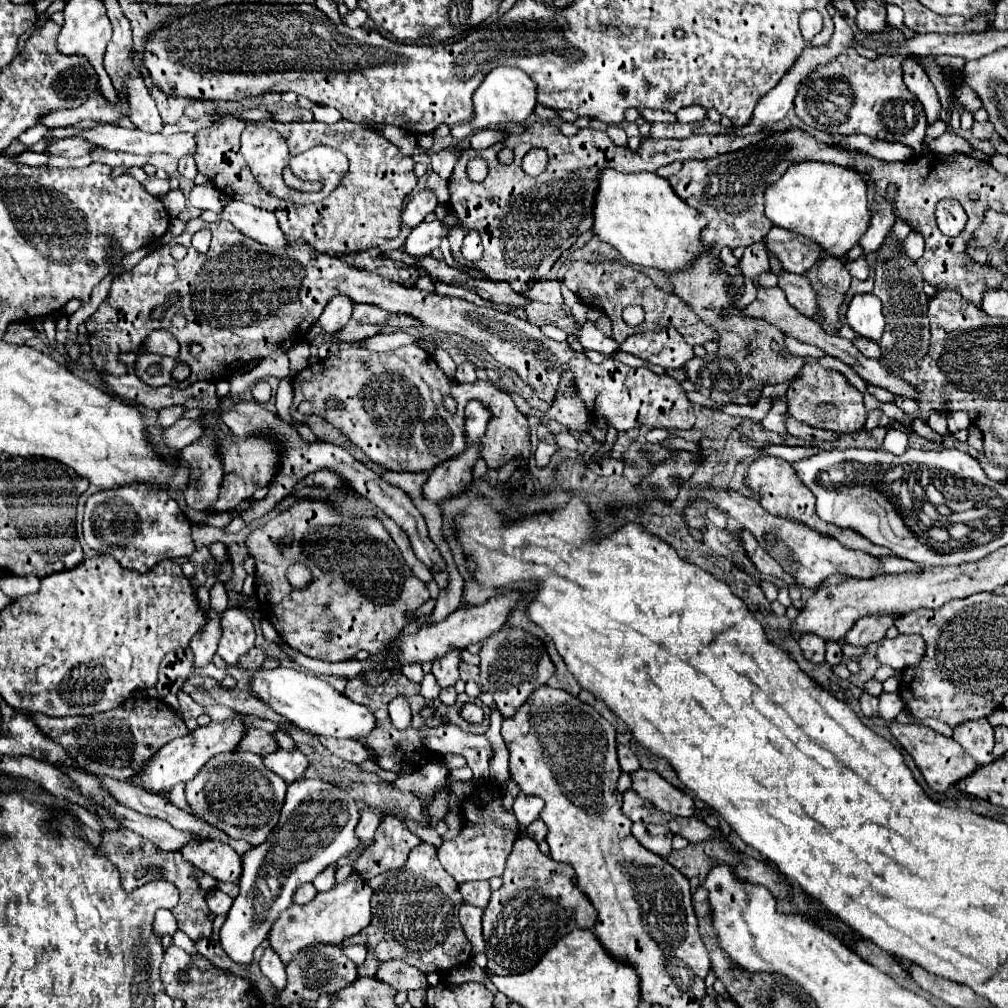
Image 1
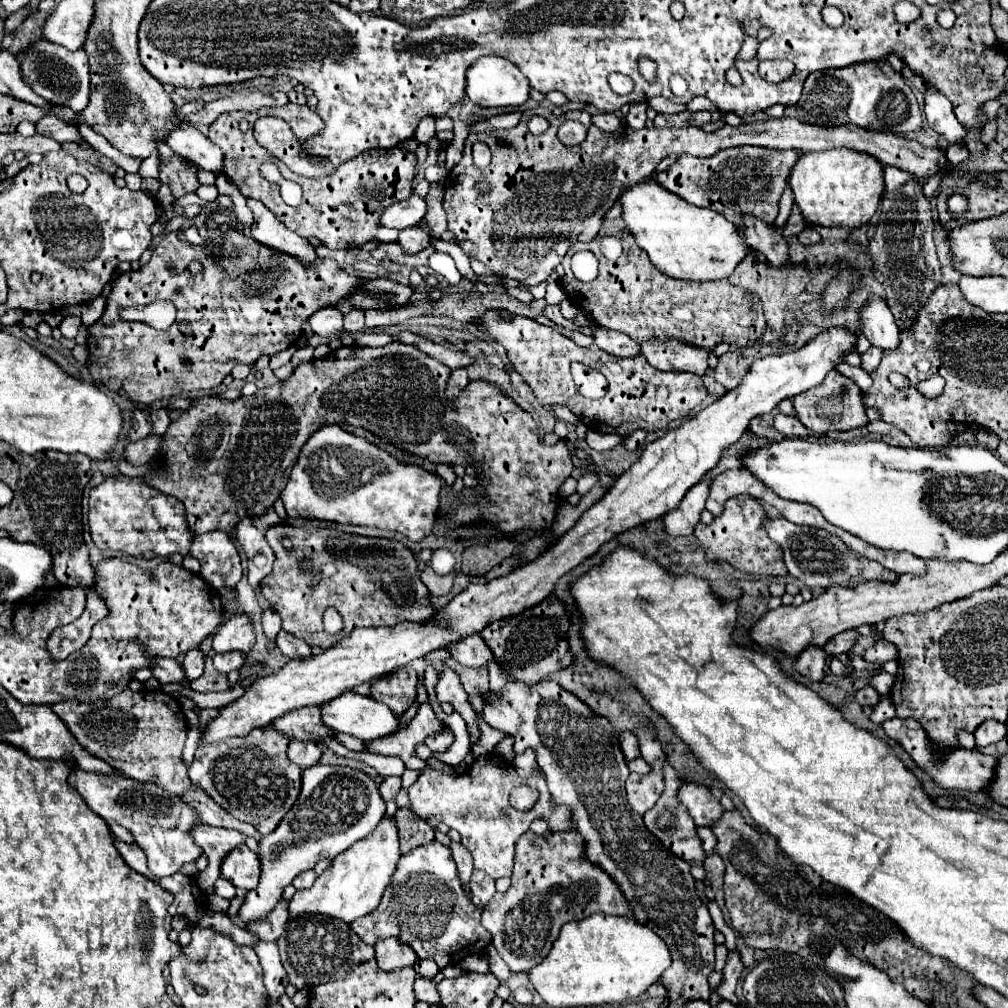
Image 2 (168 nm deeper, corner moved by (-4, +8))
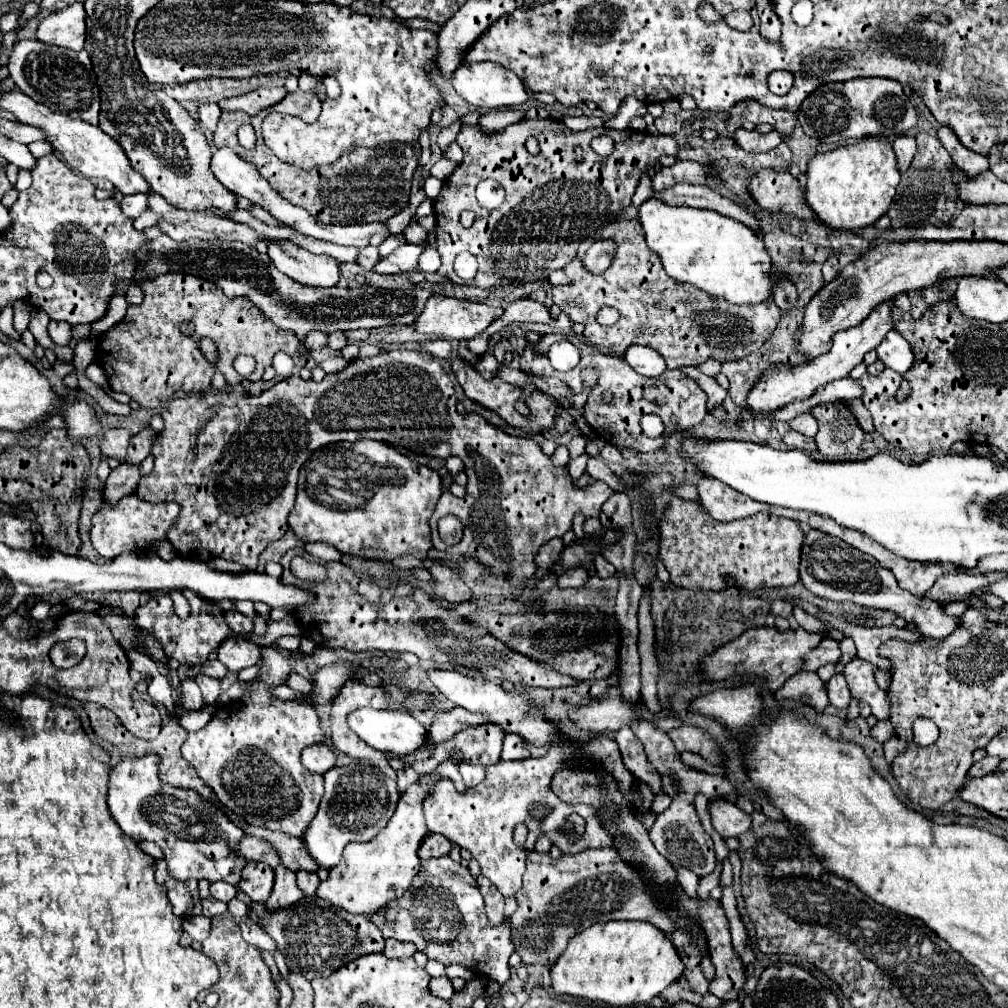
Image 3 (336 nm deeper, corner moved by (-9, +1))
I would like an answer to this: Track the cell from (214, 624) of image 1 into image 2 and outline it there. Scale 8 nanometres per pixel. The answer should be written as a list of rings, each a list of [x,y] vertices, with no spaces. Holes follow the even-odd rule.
[[[201,647],[197,649],[191,649],[187,655],[185,655],[185,661],[183,661],[183,669],[185,669],[185,675],[189,681],[197,679],[203,675],[203,667],[205,667],[205,653]]]

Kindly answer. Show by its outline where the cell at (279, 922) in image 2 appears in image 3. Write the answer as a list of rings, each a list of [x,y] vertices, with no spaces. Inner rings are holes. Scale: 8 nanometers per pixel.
[[[278,866],[274,890],[272,896],[266,900],[266,904],[270,904],[270,908],[288,908],[290,904],[296,904],[302,898],[304,894],[296,884],[296,874],[286,866]]]

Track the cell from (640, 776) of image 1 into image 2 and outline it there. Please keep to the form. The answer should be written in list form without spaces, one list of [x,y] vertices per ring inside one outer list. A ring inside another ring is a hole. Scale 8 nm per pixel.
[[[681,781],[677,801],[687,807],[695,825],[709,827],[723,813],[719,799],[715,799],[705,785],[697,785],[693,781]]]

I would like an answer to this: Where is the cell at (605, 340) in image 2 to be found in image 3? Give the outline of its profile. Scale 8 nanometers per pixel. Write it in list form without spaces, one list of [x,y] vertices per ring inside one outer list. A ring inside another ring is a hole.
[[[630,346],[624,360],[642,376],[660,376],[666,370],[664,358],[646,346]]]

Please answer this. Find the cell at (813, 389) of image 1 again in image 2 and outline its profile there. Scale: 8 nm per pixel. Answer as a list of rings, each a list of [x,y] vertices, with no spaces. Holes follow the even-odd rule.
[[[831,369],[821,385],[815,385],[813,389],[793,397],[793,409],[797,413],[797,419],[815,435],[823,435],[827,431],[849,431],[867,425],[863,391],[837,369]]]

